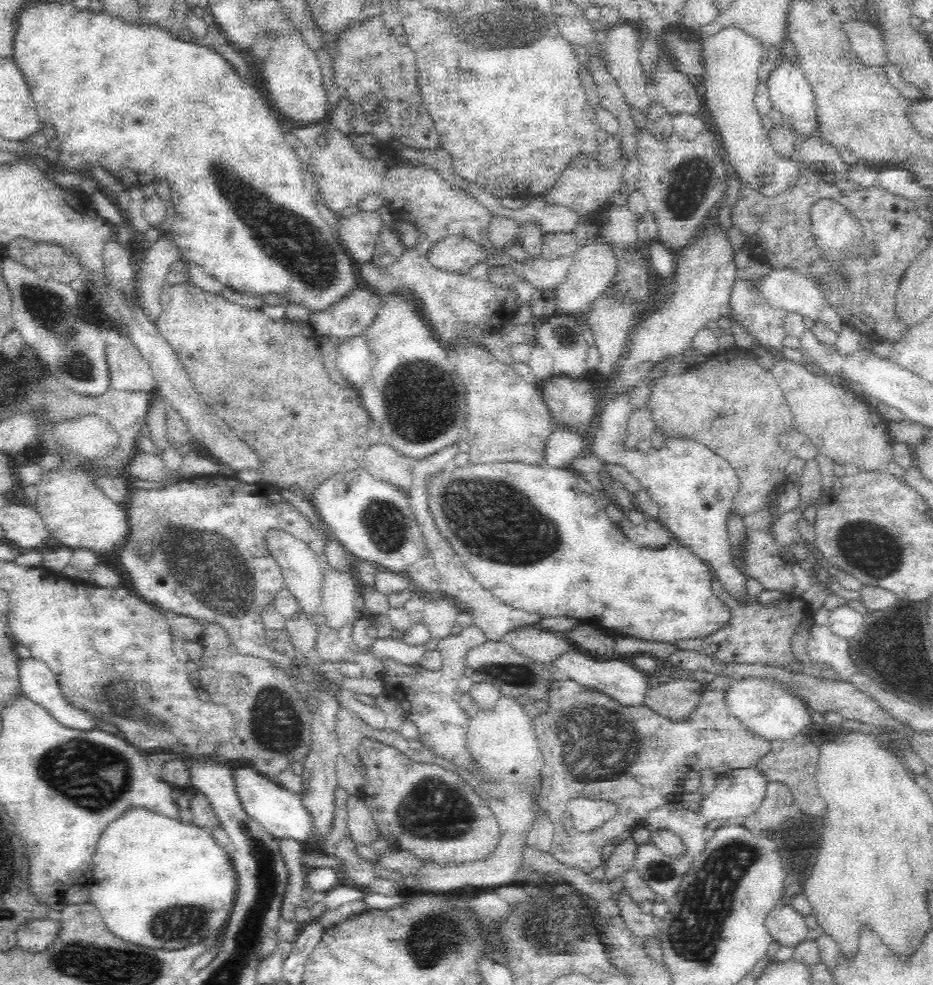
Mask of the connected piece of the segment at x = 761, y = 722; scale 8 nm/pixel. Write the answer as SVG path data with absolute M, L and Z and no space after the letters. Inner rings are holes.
M742 680L742 682L732 682L732 686L728 688L728 706L732 708L732 712L754 732L766 736L770 742L774 738L782 738L782 740L790 740L794 734L810 734L810 726L812 726L812 718L806 712L808 708L802 706L800 702L796 702L788 692L784 692L782 688L778 688L776 684L764 684L764 682L756 682L756 680Z

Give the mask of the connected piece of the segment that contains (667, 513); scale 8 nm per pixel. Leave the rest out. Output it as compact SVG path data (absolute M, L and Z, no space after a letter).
M618 398L606 406L594 422L594 436L588 454L602 464L626 468L626 472L638 480L642 490L660 508L660 526L664 526L668 534L684 544L694 556L712 566L732 600L744 608L760 606L758 596L750 596L748 592L748 576L732 566L728 522L736 516L736 500L742 492L742 480L736 468L724 456L708 450L702 442L684 436L666 436L664 444L652 448L652 452L628 448L628 406L628 398Z

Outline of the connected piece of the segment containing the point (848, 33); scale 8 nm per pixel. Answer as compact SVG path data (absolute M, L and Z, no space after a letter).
M846 20L838 26L838 30L848 38L856 60L868 68L872 66L884 66L882 58L882 42L880 34L872 24L860 22L860 20Z

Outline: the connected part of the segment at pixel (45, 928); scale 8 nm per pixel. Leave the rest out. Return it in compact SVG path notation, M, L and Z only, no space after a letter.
M32 920L20 924L16 930L16 948L22 948L26 952L42 952L54 942L58 930L60 922L52 920Z

